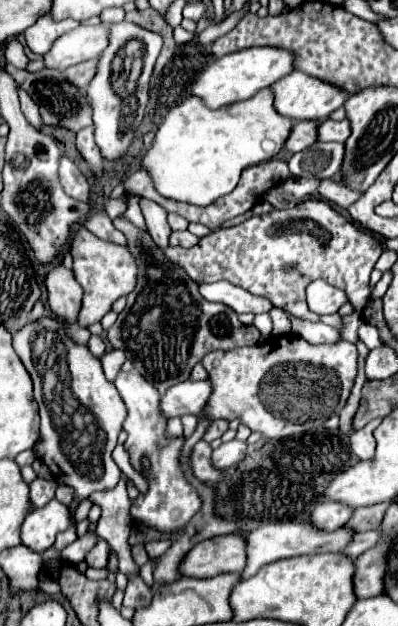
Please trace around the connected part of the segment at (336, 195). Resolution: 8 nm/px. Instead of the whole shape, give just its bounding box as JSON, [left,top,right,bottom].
[318,179,363,208]

